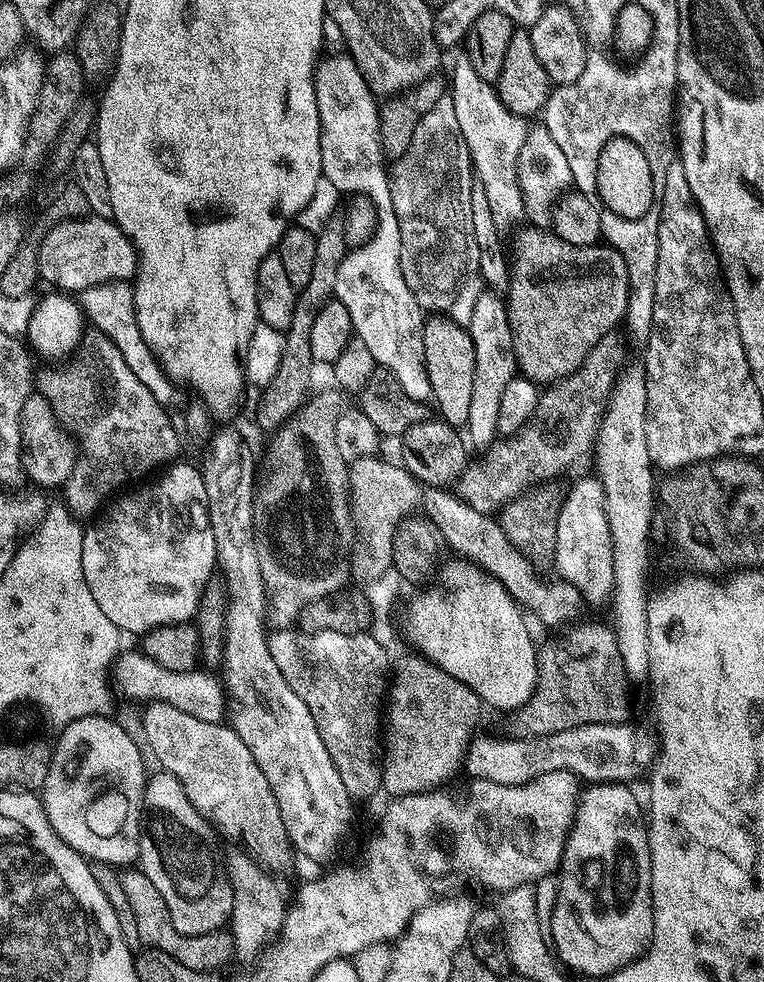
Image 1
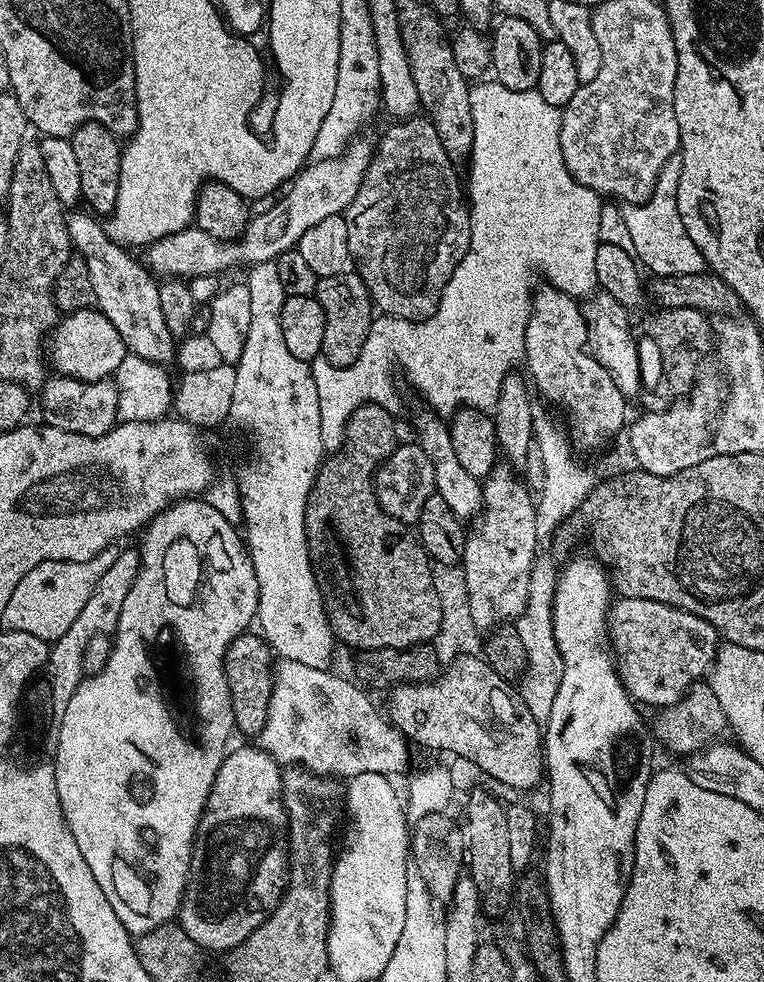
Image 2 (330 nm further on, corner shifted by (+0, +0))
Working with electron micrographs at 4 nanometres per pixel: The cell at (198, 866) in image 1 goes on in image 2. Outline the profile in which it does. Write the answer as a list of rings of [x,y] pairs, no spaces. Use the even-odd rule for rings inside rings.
[[[259,746],[235,748],[233,747],[225,755],[222,766],[214,778],[214,786],[210,790],[210,798],[206,802],[204,812],[200,816],[200,821],[196,827],[196,837],[192,843],[192,871],[188,884],[184,888],[184,897],[180,903],[180,911],[178,913],[180,927],[186,930],[186,934],[190,934],[190,938],[197,946],[207,950],[209,953],[220,952],[219,954],[224,954],[230,948],[237,948],[242,942],[246,942],[246,938],[250,938],[250,934],[254,934],[254,930],[258,930],[258,926],[262,926],[264,919],[267,916],[271,916],[272,911],[278,906],[280,896],[285,890],[289,872],[288,815],[284,809],[284,793],[280,790],[281,765],[277,764],[274,757],[266,754]]]

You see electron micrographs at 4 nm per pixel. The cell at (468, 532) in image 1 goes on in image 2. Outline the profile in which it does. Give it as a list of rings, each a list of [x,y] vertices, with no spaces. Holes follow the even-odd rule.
[[[620,598],[611,605],[608,614],[608,631],[606,633],[607,639],[610,641],[611,651],[614,653],[614,663],[617,672],[620,673],[620,680],[624,684],[624,688],[628,691],[629,696],[636,701],[637,705],[645,706],[649,704],[652,710],[659,710],[662,708],[669,708],[672,704],[678,703],[684,695],[687,694],[689,688],[693,684],[701,683],[711,673],[712,664],[716,661],[716,649],[718,647],[718,633],[710,626],[710,622],[706,622],[702,618],[698,618],[694,614],[690,614],[681,608],[675,608],[669,604],[662,602],[654,602],[646,598]]]

